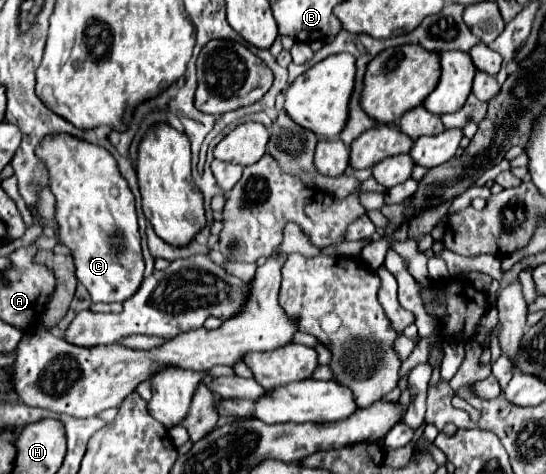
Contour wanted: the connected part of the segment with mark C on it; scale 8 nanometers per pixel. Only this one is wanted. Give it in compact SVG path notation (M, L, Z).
M53 136L45 138L41 146L37 146L37 156L49 168L51 192L57 198L57 222L59 222L59 238L73 252L77 280L89 290L93 302L125 302L131 298L141 282L143 282L143 256L141 256L141 236L137 226L135 198L125 182L125 178L117 170L115 158L101 146L93 146L89 142L81 142L77 138Z

